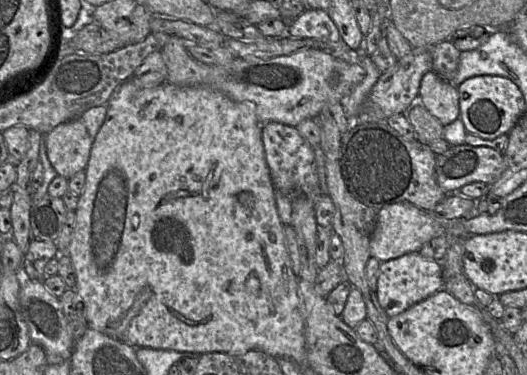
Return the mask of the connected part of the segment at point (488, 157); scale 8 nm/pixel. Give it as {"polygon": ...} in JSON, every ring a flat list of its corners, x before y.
{"polygon":[[466,143,452,146,445,153,436,155,435,161,436,180,445,193,456,194,463,186,473,182,493,184,505,169,503,153]]}

